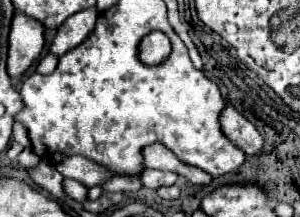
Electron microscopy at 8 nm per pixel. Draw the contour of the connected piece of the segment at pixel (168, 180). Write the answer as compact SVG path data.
M145 170L141 174L141 180L143 180L143 186L157 190L161 186L173 186L177 180L177 174L163 172L163 170Z

